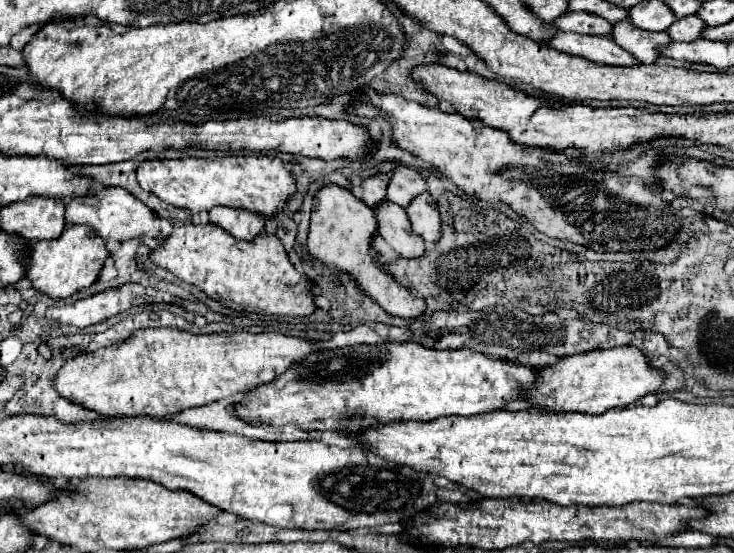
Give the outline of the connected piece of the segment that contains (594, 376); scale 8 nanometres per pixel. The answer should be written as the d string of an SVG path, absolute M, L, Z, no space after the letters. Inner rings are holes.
M614 347L564 357L554 367L542 367L538 383L528 391L528 397L532 407L546 407L548 411L602 413L638 403L644 395L656 393L664 381L666 373L654 367L638 347Z

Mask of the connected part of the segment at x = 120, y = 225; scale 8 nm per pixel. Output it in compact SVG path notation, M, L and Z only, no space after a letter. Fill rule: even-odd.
M102 187L92 195L72 197L70 203L66 203L66 225L86 225L92 227L92 231L98 237L116 239L116 241L136 239L140 235L148 237L160 235L160 223L156 213L150 211L144 203L140 203L122 187Z

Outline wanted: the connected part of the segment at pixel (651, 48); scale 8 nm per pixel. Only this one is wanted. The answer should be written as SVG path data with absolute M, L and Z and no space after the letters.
M626 21L614 23L610 37L622 49L632 53L636 57L636 61L640 61L640 63L654 63L656 57L658 57L658 47L670 43L670 39L664 33L642 31L642 29L634 27Z

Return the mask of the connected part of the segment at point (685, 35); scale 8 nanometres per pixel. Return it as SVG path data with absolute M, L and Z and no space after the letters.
M686 15L682 19L678 19L676 23L672 23L666 33L670 35L672 41L694 41L700 37L700 31L704 29L702 19L698 19L696 15Z

